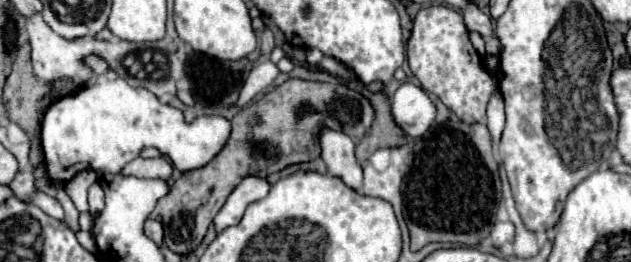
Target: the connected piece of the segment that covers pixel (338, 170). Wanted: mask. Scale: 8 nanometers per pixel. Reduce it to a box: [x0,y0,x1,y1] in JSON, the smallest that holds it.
[320,130,362,192]

